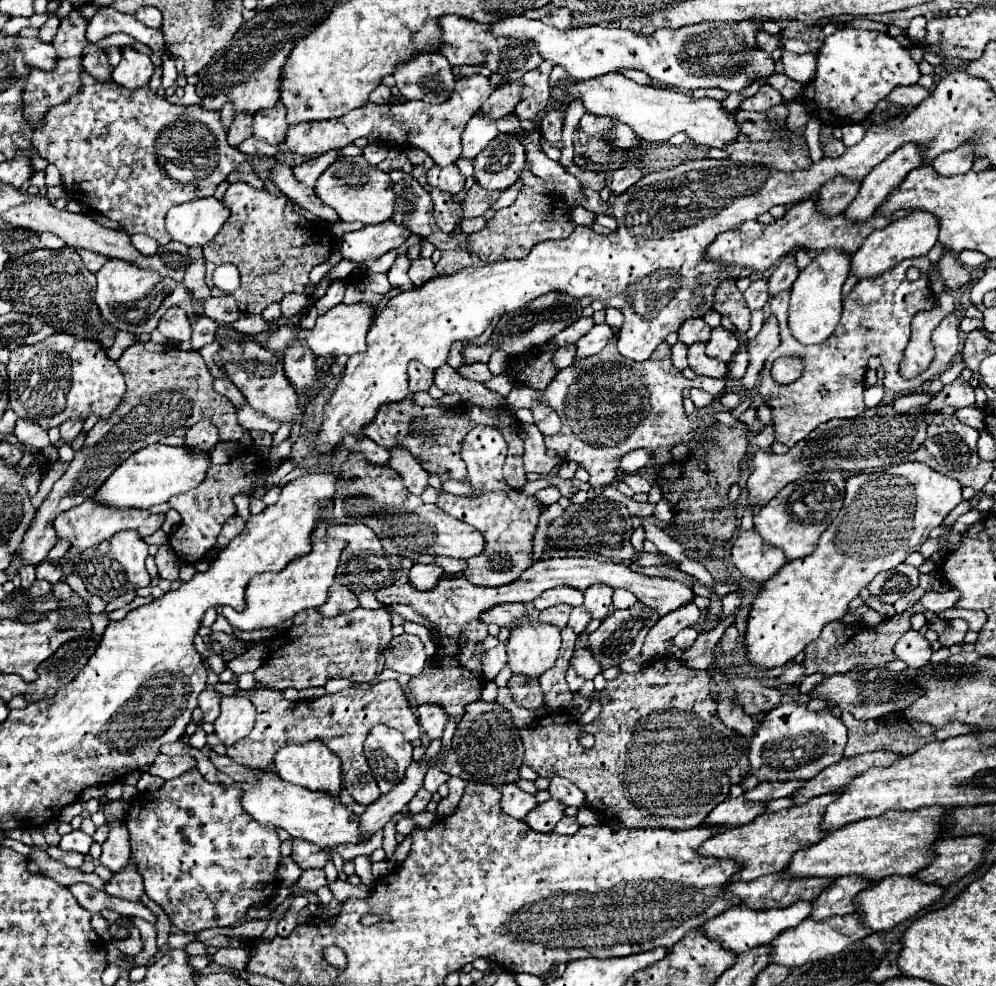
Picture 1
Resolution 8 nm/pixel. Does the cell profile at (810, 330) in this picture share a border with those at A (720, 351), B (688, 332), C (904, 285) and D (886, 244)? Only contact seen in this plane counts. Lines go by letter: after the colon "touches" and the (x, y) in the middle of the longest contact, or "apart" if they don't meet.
A: apart
B: apart
C: touches (813, 343)
D: touches (849, 264)

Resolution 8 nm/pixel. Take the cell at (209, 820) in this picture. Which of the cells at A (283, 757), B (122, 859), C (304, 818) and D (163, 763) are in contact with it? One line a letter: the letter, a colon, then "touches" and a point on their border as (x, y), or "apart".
A: apart
B: touches (129, 839)
C: touches (248, 812)
D: touches (182, 774)

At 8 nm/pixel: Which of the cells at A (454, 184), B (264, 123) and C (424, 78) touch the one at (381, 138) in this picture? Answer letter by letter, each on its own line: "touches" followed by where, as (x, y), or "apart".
A: touches (444, 166)
B: touches (285, 135)
C: touches (429, 101)

